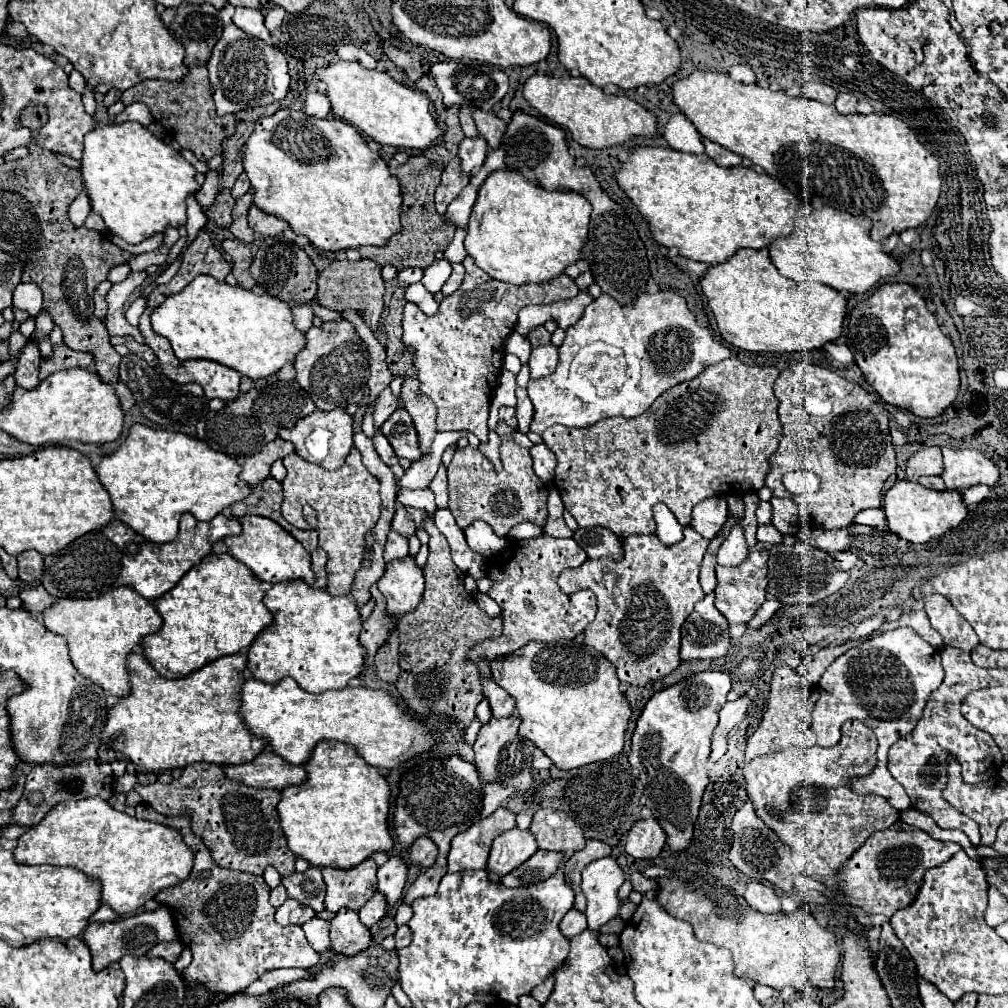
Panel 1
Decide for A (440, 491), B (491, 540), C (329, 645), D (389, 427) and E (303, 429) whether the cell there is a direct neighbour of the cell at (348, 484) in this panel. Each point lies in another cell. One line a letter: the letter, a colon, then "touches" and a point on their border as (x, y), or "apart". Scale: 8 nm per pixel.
A: apart
B: apart
C: touches (336, 595)
D: apart
E: touches (321, 465)

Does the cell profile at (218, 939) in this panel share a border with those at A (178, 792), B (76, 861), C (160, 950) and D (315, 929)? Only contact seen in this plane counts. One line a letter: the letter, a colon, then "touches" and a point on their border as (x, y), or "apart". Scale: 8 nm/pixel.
A: touches (201, 840)
B: touches (185, 844)
C: touches (181, 941)
D: touches (309, 942)

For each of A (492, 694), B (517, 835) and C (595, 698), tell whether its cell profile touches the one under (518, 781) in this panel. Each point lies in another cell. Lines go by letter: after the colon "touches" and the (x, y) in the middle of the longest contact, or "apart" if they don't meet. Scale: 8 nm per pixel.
A: touches (504, 717)
B: apart
C: touches (520, 734)

